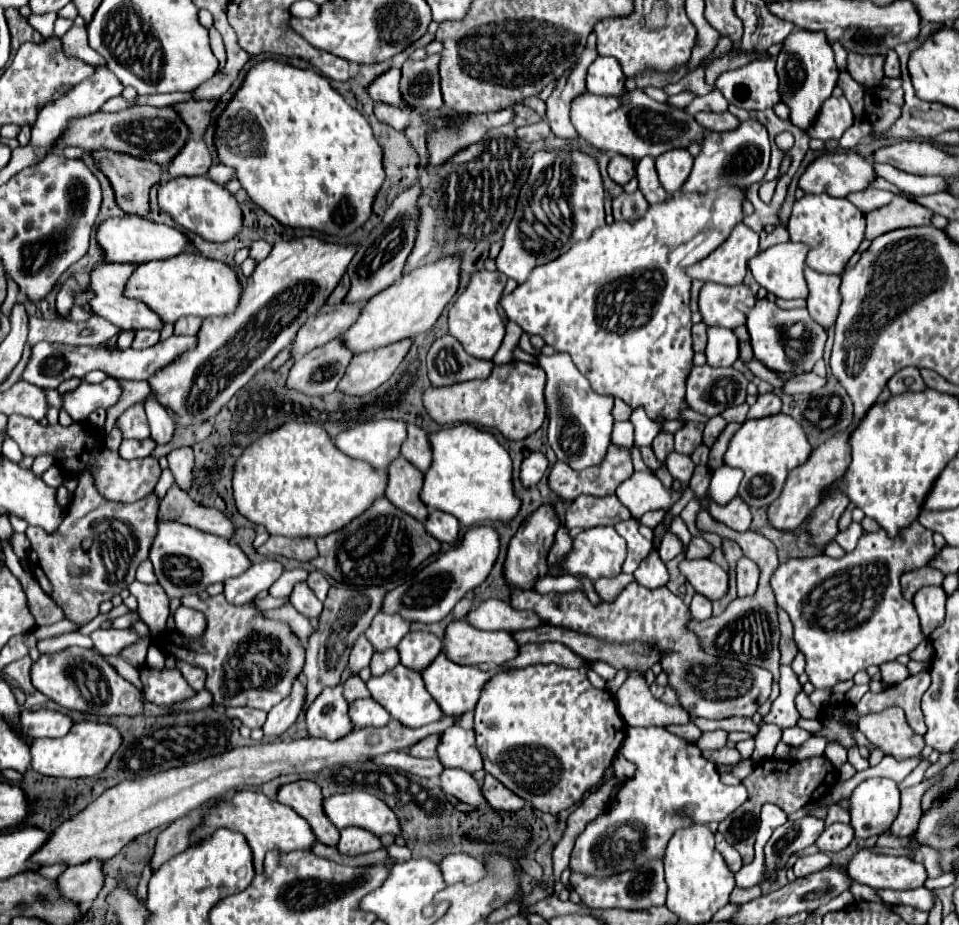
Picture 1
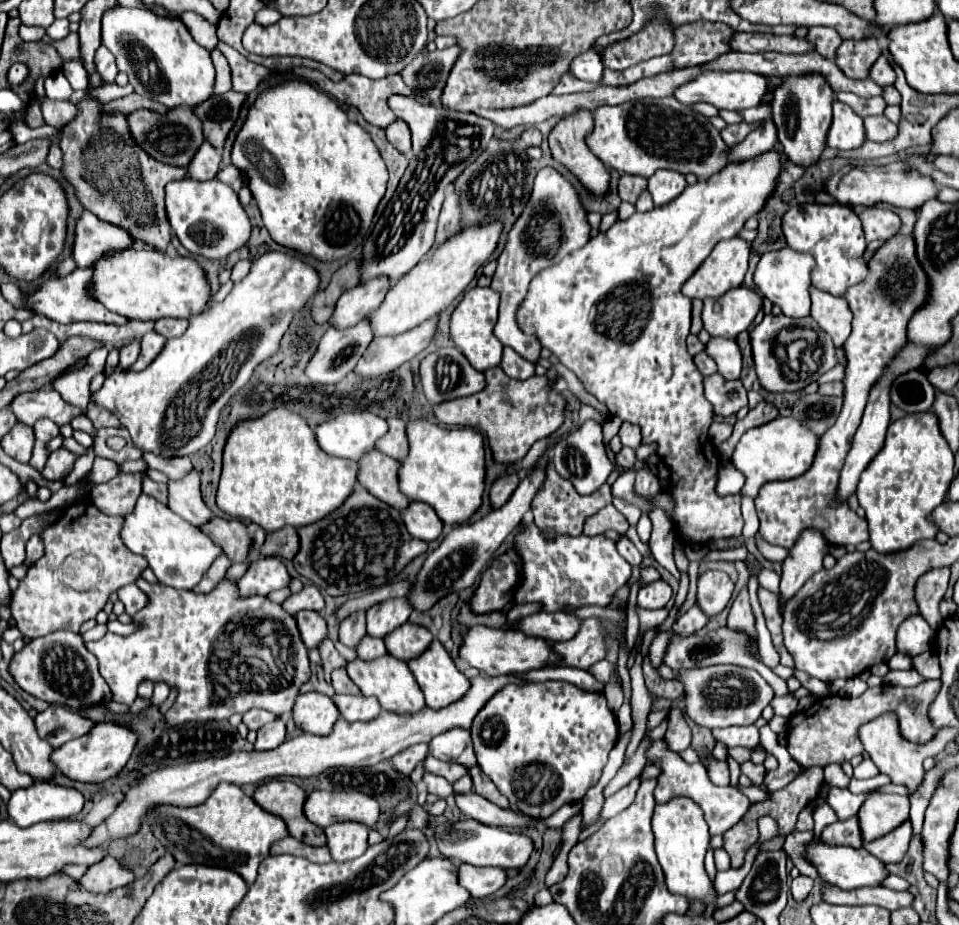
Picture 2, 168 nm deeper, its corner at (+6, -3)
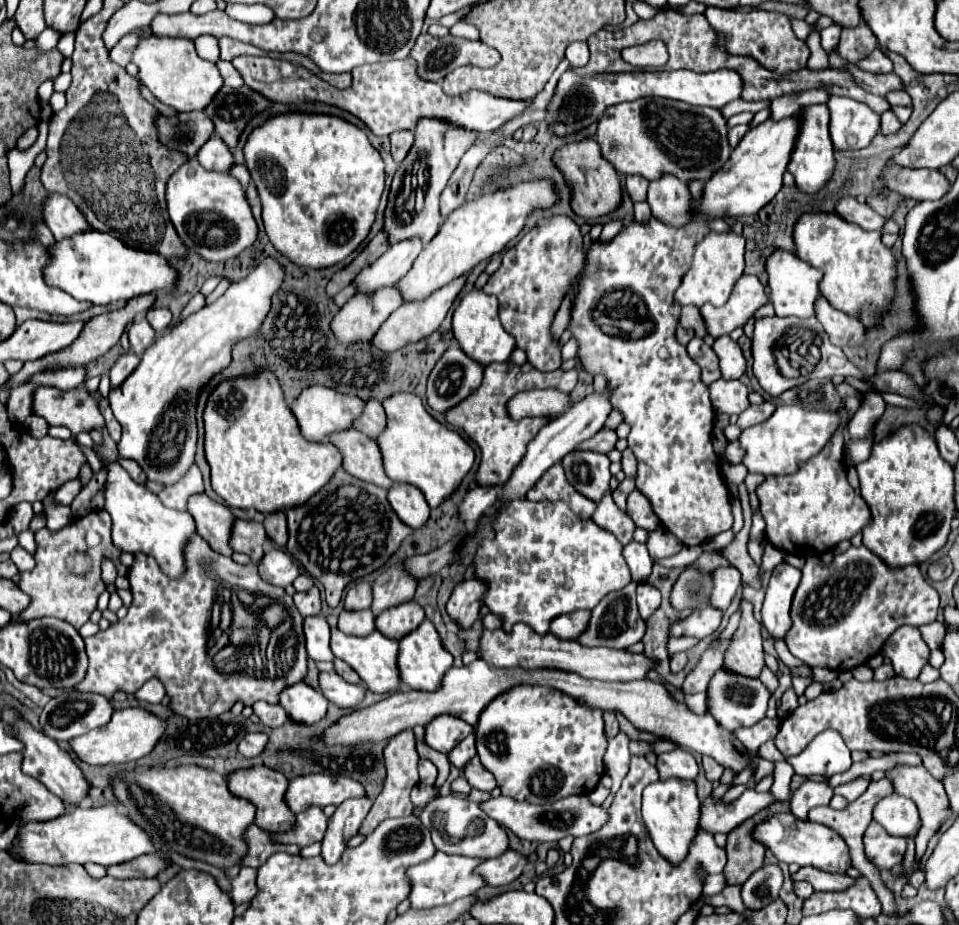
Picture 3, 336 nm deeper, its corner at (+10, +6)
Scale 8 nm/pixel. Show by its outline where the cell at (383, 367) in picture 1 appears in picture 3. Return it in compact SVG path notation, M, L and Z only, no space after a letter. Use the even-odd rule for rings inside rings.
M466 275L456 277L454 281L450 281L448 285L444 285L442 289L434 291L432 295L428 295L426 299L404 303L398 311L394 311L394 313L382 323L382 327L378 329L378 333L372 337L372 343L374 343L378 349L382 349L382 351L396 351L396 349L400 349L400 347L404 347L404 345L408 345L408 343L414 343L414 341L418 341L418 339L428 337L430 333L434 333L434 331L440 327L440 323L444 321L446 313L450 311L452 303L456 301L458 293L460 293L462 287L466 285L466 279L468 279Z

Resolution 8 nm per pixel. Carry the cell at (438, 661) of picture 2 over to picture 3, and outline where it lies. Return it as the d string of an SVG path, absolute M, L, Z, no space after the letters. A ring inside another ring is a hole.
M424 619L418 629L408 633L400 639L400 651L398 651L398 671L400 681L410 689L422 689L422 691L436 691L444 673L452 667L452 655L442 647L440 635L432 621Z

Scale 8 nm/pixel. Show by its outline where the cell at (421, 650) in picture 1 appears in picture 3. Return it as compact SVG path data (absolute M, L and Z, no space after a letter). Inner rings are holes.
M406 601L398 607L390 607L382 611L376 617L374 625L382 635L398 641L404 635L408 635L412 629L416 629L422 621L424 621L424 609L416 601Z

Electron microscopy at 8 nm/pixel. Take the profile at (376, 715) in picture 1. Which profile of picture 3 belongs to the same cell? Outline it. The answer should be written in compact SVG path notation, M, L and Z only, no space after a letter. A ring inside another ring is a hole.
M320 671L320 691L322 695L338 705L338 707L356 707L362 699L364 699L364 687L360 685L350 685L348 681L344 681L338 673L326 673Z

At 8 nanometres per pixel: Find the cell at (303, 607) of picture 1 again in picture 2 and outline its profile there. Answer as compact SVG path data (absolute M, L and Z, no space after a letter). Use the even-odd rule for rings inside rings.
M302 610L294 614L300 636L308 648L316 648L326 638L326 622L324 618L314 610Z

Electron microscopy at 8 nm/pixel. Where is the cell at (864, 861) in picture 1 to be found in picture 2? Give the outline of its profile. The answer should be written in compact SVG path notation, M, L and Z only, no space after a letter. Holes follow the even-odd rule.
M812 840L806 850L806 858L818 868L818 876L832 886L842 890L854 890L864 886L882 886L888 876L886 864L874 858L866 848L850 848L850 846L826 846L820 840Z

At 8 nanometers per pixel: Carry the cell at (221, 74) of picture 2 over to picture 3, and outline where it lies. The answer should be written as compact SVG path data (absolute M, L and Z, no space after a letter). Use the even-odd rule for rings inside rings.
M220 59L216 65L218 65L220 75L222 75L222 79L224 79L224 83L226 83L226 85L230 85L230 87L240 87L240 85L244 85L244 81L242 81L240 73L234 69L234 65L232 65L232 63L226 63L226 61L222 61L222 59Z

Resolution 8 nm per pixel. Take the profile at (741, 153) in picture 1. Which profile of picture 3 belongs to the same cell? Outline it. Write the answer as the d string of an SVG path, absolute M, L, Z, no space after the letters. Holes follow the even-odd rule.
M808 89L808 91L800 91L800 93L788 93L782 97L776 97L770 105L772 109L772 119L782 119L782 117L790 117L794 113L798 113L804 107L816 105L816 103L826 103L830 97L830 93L826 89Z

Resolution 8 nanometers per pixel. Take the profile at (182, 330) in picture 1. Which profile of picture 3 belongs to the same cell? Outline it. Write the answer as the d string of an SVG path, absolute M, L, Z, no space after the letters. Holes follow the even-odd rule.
M150 309L150 311L146 313L146 319L148 319L148 323L150 323L158 333L162 333L162 331L170 325L172 313L170 313L168 309Z

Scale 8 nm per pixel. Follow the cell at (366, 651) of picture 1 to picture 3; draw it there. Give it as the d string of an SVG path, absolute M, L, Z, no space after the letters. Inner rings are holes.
M356 581L344 597L346 609L366 609L372 605L372 585L368 581Z

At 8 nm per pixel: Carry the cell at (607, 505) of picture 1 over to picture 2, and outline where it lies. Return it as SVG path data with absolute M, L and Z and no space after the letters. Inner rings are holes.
M612 504L604 506L602 510L592 514L584 522L584 534L586 536L596 536L596 534L602 534L606 530L616 530L618 534L624 534L628 530L626 518Z

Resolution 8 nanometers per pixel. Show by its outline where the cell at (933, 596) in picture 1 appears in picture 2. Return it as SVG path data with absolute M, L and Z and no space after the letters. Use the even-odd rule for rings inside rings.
M912 614L902 622L898 630L898 650L912 654L912 656L922 654L932 646L934 634L936 632L924 620L922 614Z

